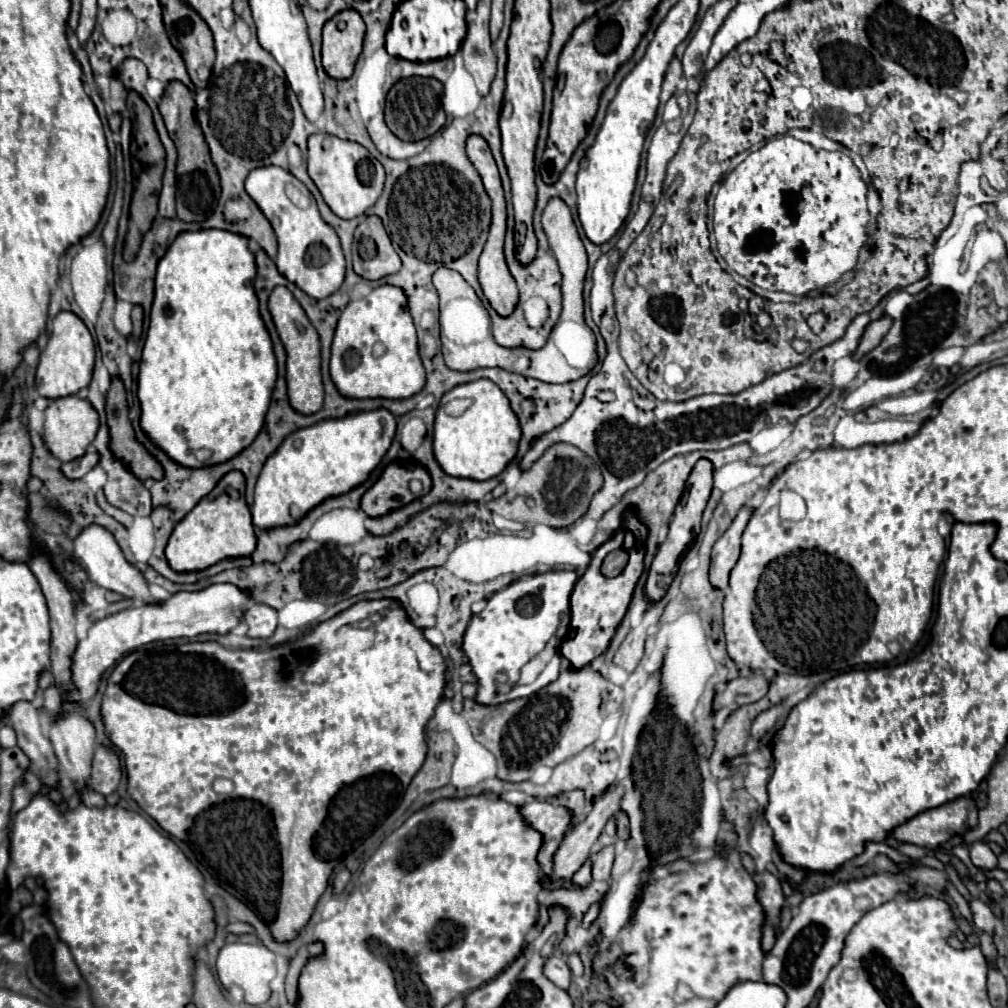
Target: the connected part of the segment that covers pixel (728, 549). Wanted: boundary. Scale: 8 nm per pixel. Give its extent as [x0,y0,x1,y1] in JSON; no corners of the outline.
[710,507,752,589]

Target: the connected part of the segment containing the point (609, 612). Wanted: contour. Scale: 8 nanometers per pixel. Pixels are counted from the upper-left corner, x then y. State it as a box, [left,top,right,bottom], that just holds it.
[562,527,646,669]

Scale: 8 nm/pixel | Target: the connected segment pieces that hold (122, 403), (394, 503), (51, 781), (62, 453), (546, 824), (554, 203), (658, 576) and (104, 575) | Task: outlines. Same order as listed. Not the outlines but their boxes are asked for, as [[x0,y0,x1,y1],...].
[[106,377,164,481],[362,463,432,517],[8,701,58,787],[44,395,100,463],[520,801,572,877],[542,197,588,323],[646,459,714,601],[74,525,156,603]]

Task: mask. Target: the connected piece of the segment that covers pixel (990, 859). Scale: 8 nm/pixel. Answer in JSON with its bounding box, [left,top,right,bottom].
[970,841,998,869]

